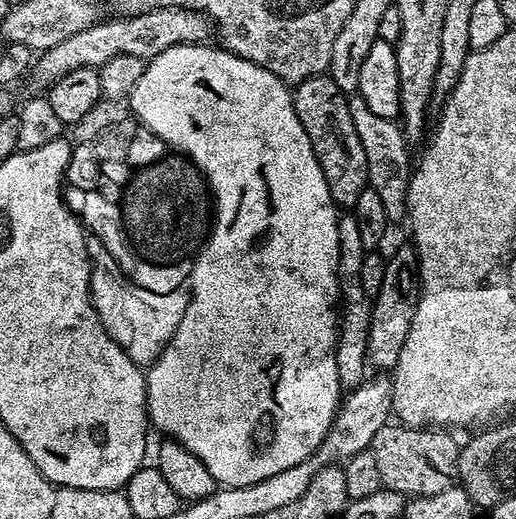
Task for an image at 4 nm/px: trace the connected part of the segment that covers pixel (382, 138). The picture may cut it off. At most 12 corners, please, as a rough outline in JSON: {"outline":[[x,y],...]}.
{"outline":[[349,96],[368,185],[389,220],[403,218],[412,169],[395,120]]}

